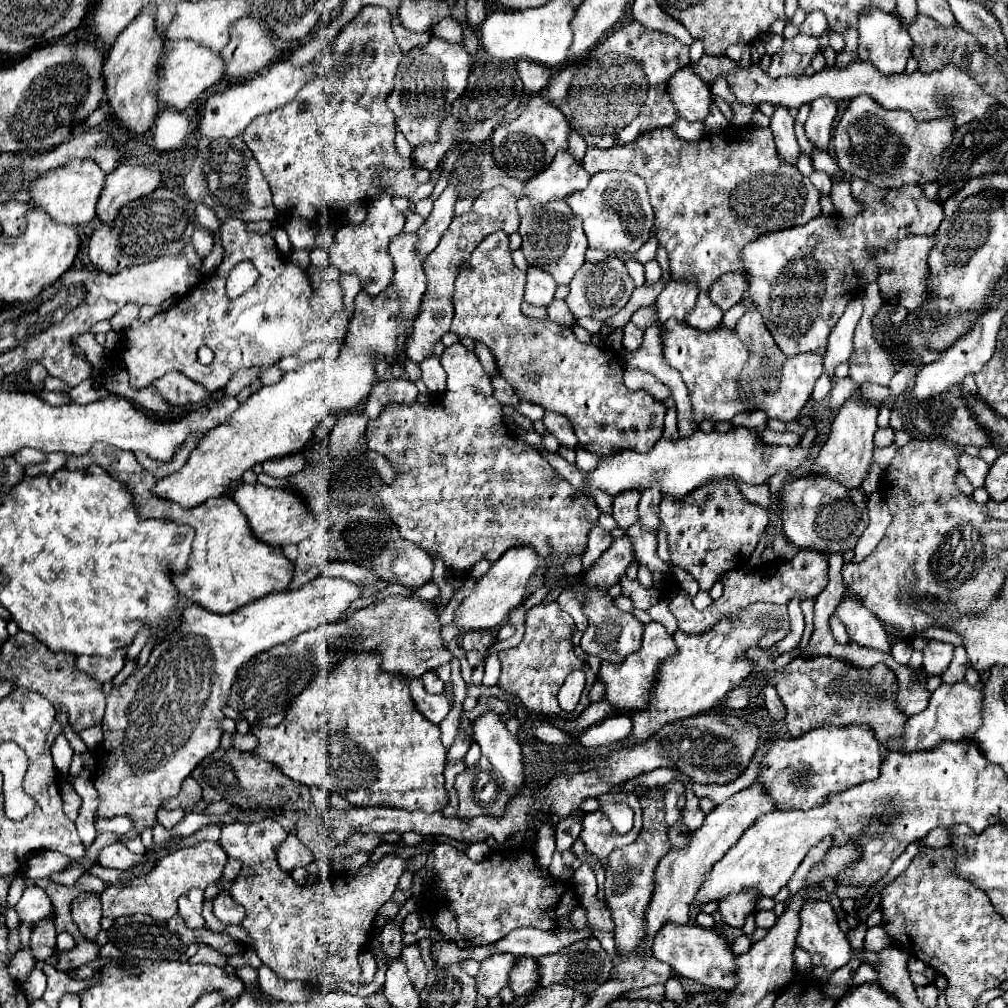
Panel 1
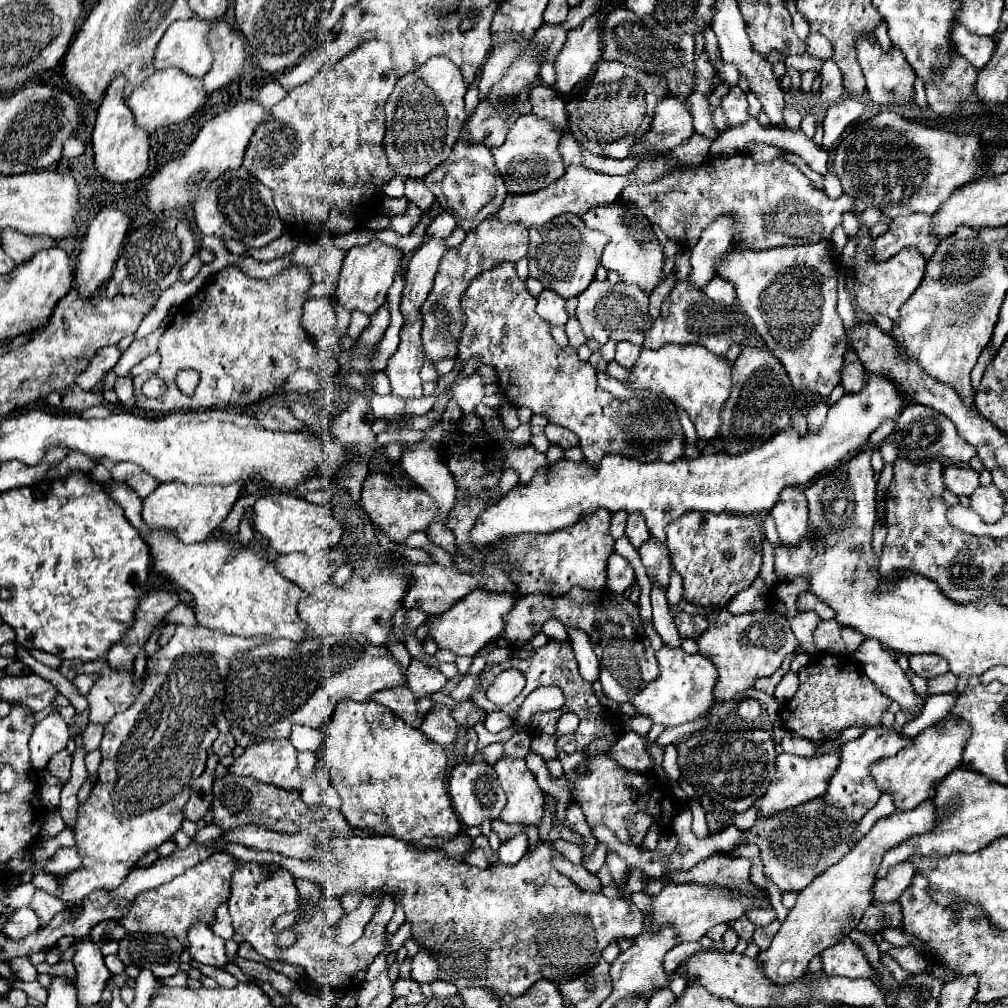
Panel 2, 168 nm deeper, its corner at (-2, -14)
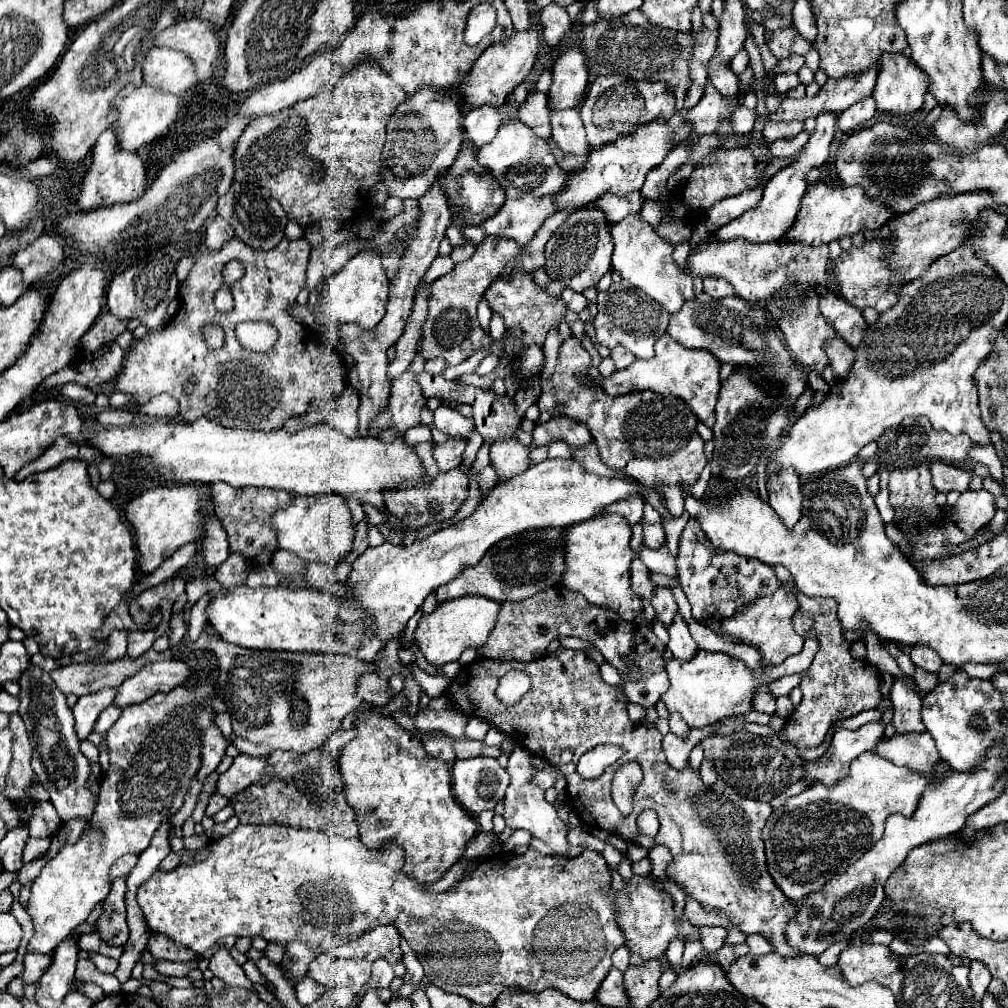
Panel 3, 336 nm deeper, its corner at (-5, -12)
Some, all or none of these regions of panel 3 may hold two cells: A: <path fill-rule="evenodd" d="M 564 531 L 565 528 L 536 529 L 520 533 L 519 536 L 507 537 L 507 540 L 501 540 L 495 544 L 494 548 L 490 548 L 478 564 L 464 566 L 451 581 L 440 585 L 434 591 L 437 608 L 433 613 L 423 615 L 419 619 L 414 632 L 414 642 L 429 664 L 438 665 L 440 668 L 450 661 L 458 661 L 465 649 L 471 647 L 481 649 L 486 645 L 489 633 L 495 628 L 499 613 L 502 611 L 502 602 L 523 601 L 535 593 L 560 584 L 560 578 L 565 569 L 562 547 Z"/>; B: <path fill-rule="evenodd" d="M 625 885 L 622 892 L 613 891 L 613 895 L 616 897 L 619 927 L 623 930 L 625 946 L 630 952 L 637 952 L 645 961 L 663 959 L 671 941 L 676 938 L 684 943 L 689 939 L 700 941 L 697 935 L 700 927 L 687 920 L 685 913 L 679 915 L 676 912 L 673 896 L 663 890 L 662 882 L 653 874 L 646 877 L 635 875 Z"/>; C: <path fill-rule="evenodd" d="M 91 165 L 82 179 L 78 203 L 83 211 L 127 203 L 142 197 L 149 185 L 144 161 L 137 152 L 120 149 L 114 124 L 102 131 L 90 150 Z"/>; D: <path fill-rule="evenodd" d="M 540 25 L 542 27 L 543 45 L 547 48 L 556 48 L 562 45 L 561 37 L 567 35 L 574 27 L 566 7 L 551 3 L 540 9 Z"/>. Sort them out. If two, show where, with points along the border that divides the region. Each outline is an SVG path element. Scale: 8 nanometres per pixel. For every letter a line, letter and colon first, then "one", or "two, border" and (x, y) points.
A: two, border (501, 602), (487, 596), (467, 594), (444, 600), (438, 604)
B: one
C: one
D: one

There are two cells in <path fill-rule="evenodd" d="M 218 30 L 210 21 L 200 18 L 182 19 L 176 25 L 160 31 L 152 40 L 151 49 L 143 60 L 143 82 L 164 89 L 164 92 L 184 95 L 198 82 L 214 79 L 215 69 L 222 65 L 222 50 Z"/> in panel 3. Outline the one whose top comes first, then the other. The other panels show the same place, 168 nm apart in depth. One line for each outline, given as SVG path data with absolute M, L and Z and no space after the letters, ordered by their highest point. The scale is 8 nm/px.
M200 18L182 19L176 25L160 31L152 46L178 49L191 56L198 82L214 79L215 69L222 65L222 50L218 30L210 21Z
M151 46L143 60L143 82L184 95L198 84L198 75L191 56L178 49Z

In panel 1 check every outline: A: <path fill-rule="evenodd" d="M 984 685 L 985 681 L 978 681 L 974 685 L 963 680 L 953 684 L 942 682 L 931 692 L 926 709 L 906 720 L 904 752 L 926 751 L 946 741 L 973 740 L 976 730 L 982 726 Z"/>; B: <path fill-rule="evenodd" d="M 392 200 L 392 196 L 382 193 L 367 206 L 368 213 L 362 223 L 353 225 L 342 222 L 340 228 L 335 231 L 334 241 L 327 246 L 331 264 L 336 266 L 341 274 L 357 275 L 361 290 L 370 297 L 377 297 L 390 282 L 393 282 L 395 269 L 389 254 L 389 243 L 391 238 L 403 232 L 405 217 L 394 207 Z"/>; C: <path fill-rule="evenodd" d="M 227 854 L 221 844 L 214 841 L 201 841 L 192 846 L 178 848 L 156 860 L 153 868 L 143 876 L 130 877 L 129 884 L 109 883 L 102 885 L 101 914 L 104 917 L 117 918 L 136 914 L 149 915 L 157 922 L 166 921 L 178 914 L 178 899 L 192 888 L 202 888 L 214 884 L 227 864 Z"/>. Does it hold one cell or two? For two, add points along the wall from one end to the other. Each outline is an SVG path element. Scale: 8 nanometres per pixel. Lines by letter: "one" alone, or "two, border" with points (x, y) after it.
A: one
B: one
C: one

